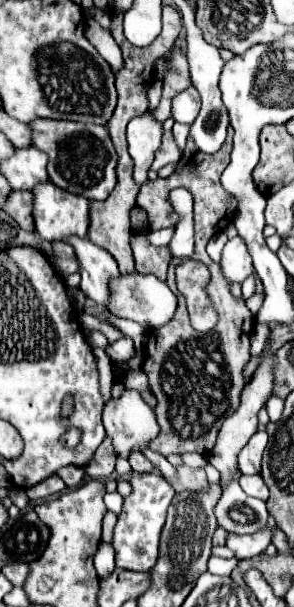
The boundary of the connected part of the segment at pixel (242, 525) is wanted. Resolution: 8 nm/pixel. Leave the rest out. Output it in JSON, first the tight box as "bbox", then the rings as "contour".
{"bbox":[216,473,268,533],"contour":[[[240,473],[236,479],[222,489],[222,497],[216,505],[216,519],[218,525],[232,533],[254,533],[266,527],[268,511],[262,499],[248,497],[238,485]]]}

